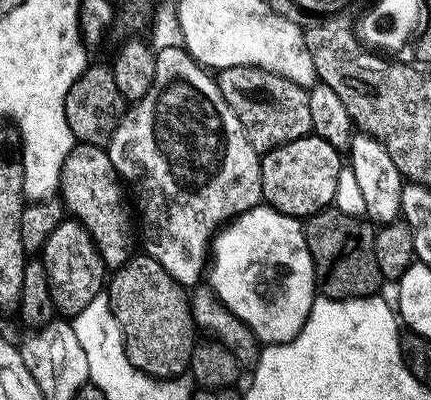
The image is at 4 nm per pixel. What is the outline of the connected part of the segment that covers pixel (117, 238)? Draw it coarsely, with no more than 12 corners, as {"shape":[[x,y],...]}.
{"shape":[[109,155],[64,162],[61,203],[107,269],[131,259],[123,181]]}

